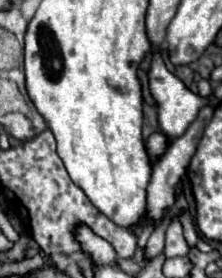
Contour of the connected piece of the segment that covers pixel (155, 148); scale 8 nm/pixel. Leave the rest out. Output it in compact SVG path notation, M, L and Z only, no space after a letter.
M152 133L148 143L146 143L146 149L148 149L150 157L162 157L166 147L168 147L168 139L162 133Z

